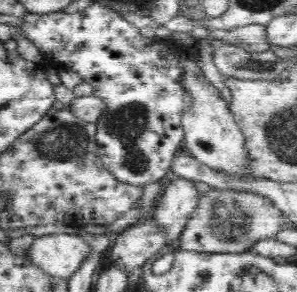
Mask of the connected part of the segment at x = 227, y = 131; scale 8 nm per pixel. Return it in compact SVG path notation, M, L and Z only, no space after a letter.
M201 68L182 72L176 83L182 93L188 98L187 106L181 114L181 131L183 131L183 149L193 158L202 162L208 169L222 174L226 182L254 182L261 180L251 170L251 153L247 149L247 138L243 135L233 111L227 100L221 96L217 86L213 86Z

